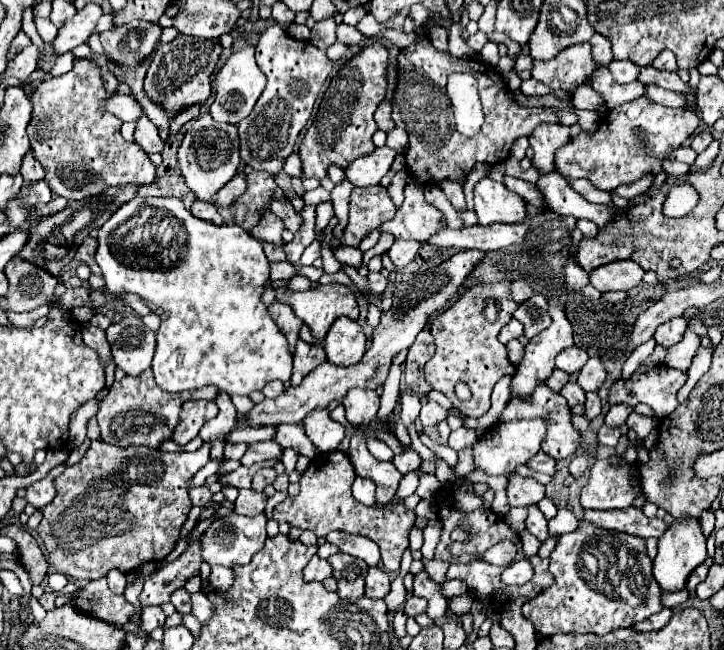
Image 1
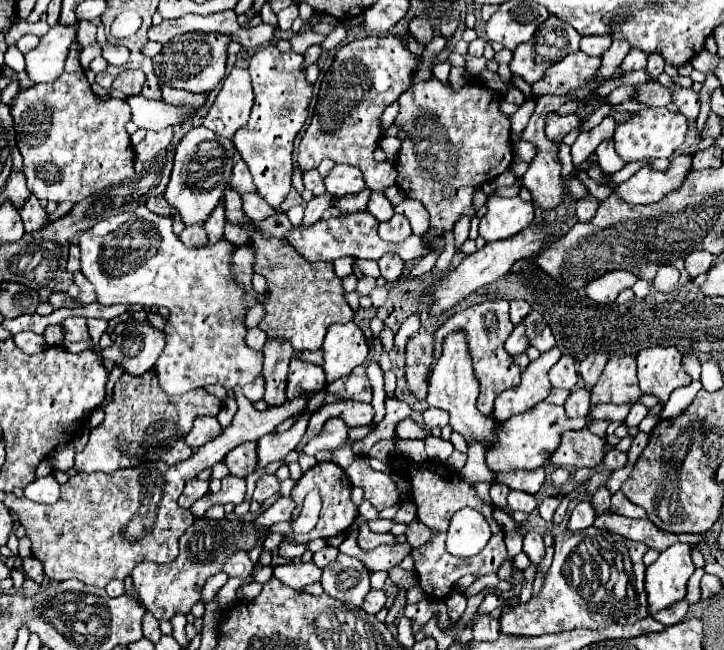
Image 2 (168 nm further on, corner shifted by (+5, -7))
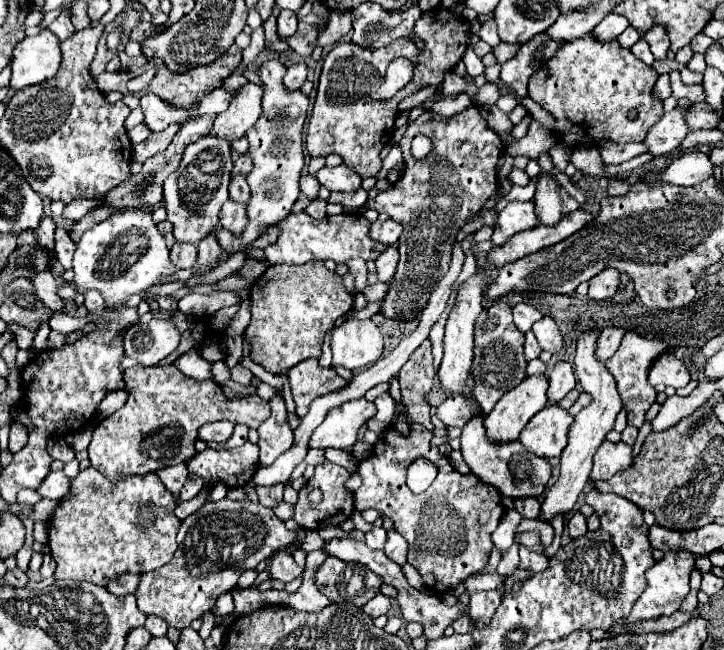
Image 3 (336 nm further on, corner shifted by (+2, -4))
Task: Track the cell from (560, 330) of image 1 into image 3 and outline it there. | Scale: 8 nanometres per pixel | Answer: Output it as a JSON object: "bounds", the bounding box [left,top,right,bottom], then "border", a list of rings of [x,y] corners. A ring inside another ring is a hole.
{"bounds":[485,376,547,444],"border":[[[527,376],[513,392],[505,392],[493,412],[485,416],[485,436],[491,444],[505,444],[519,438],[521,428],[547,406],[547,378]]]}

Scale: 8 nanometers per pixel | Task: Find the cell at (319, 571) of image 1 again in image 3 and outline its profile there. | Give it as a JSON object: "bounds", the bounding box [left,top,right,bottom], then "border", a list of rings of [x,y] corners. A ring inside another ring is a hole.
{"bounds":[269,552,301,582],"border":[[[279,552],[277,556],[273,556],[271,566],[269,566],[269,576],[281,582],[291,582],[293,578],[297,578],[301,574],[301,568],[295,564],[293,556],[287,552]]]}

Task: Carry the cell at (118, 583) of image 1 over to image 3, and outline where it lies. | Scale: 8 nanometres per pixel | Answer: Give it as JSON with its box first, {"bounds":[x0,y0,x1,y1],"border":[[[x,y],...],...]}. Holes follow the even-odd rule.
{"bounds":[107,572,139,596],"border":[[[125,572],[121,574],[117,580],[111,580],[107,582],[107,592],[115,594],[115,596],[127,596],[127,594],[135,594],[137,586],[139,586],[139,574],[131,574],[131,572]]]}

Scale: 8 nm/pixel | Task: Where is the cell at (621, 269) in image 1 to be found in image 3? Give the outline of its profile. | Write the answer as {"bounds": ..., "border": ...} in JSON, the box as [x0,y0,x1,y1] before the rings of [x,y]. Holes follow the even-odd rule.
{"bounds":[589,268,619,300],"border":[[[605,268],[597,276],[589,280],[589,296],[593,300],[607,300],[617,292],[619,286],[619,270]]]}

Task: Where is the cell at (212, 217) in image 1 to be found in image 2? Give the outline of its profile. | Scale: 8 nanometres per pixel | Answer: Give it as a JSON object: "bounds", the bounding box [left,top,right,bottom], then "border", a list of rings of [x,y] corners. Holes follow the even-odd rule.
{"bounds":[180,225,208,247],"border":[[[188,225],[182,233],[180,233],[180,239],[190,245],[190,247],[198,247],[202,243],[208,243],[208,235],[204,231],[202,225]]]}

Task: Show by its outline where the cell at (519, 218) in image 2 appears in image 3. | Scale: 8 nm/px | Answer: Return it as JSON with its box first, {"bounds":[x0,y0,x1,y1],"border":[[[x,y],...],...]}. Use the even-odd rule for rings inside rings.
{"bounds":[493,202,539,246],"border":[[[509,202],[501,212],[499,212],[499,220],[493,232],[493,242],[497,246],[505,244],[513,234],[519,234],[523,230],[531,230],[537,228],[539,220],[535,220],[535,212],[533,212],[533,202]]]}

